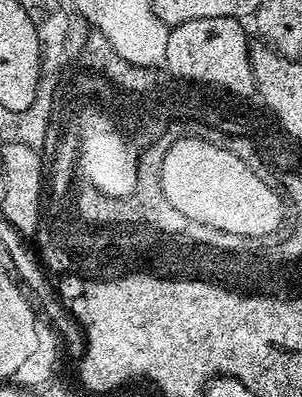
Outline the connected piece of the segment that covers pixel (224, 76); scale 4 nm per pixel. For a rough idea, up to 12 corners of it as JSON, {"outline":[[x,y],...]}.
{"outline":[[193,18],[167,33],[164,65],[251,91],[240,21]]}

